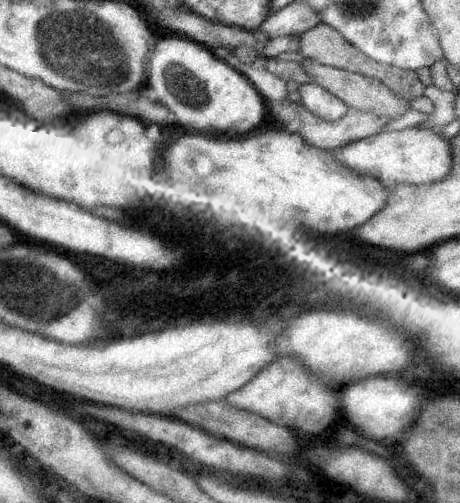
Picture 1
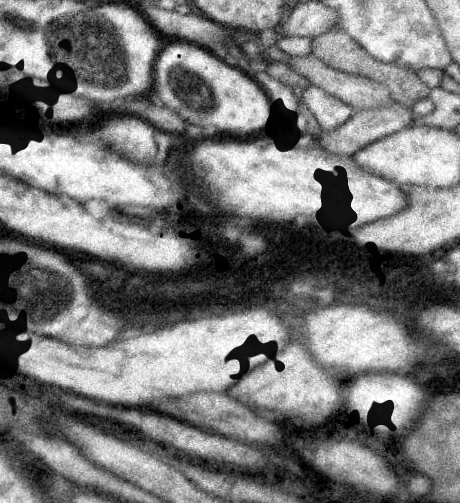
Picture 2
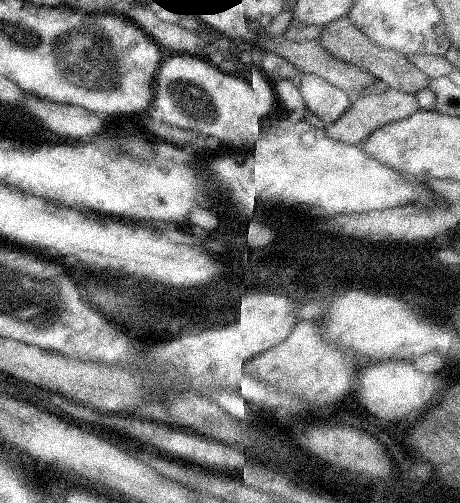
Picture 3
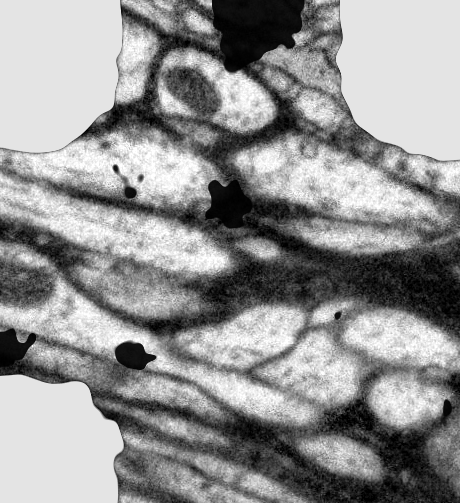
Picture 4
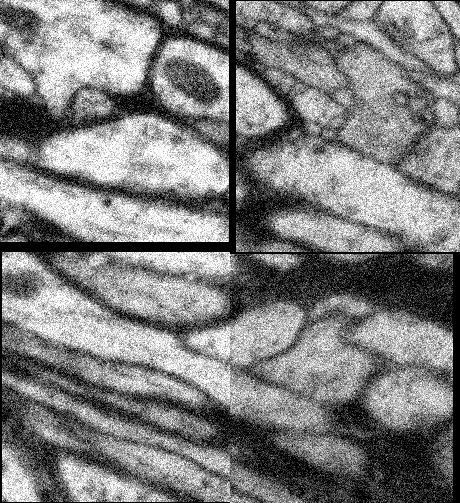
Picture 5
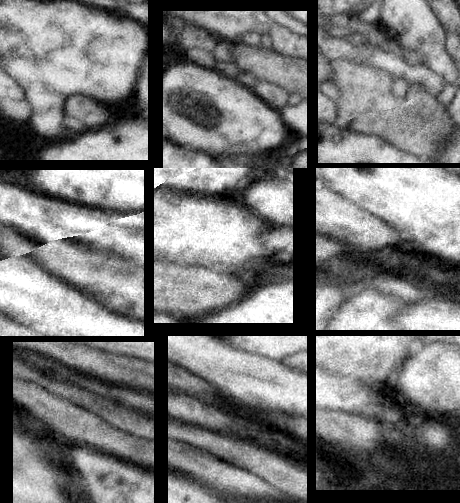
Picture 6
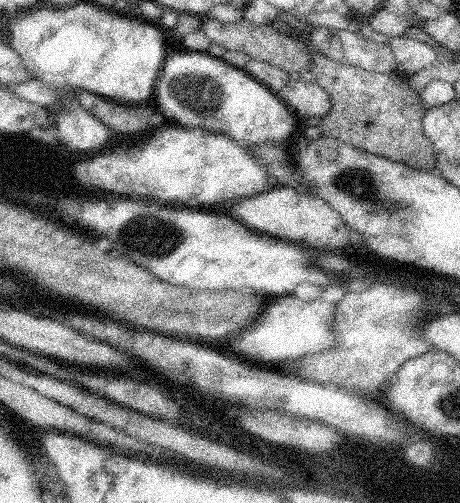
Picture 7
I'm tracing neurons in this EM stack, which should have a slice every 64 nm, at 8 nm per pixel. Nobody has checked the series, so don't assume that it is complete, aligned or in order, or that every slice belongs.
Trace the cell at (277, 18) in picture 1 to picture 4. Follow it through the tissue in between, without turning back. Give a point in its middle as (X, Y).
(328, 20)

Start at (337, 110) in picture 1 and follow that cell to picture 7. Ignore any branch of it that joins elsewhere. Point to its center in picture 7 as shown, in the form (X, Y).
(308, 100)

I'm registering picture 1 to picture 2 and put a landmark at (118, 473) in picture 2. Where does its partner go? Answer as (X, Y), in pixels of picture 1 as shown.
(124, 476)

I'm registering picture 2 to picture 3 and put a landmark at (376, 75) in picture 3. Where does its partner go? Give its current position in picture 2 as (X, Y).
(377, 86)

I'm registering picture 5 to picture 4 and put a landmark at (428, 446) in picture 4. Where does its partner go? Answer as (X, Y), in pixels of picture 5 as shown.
(421, 448)

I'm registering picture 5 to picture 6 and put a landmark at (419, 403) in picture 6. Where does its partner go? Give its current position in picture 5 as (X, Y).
(393, 423)

